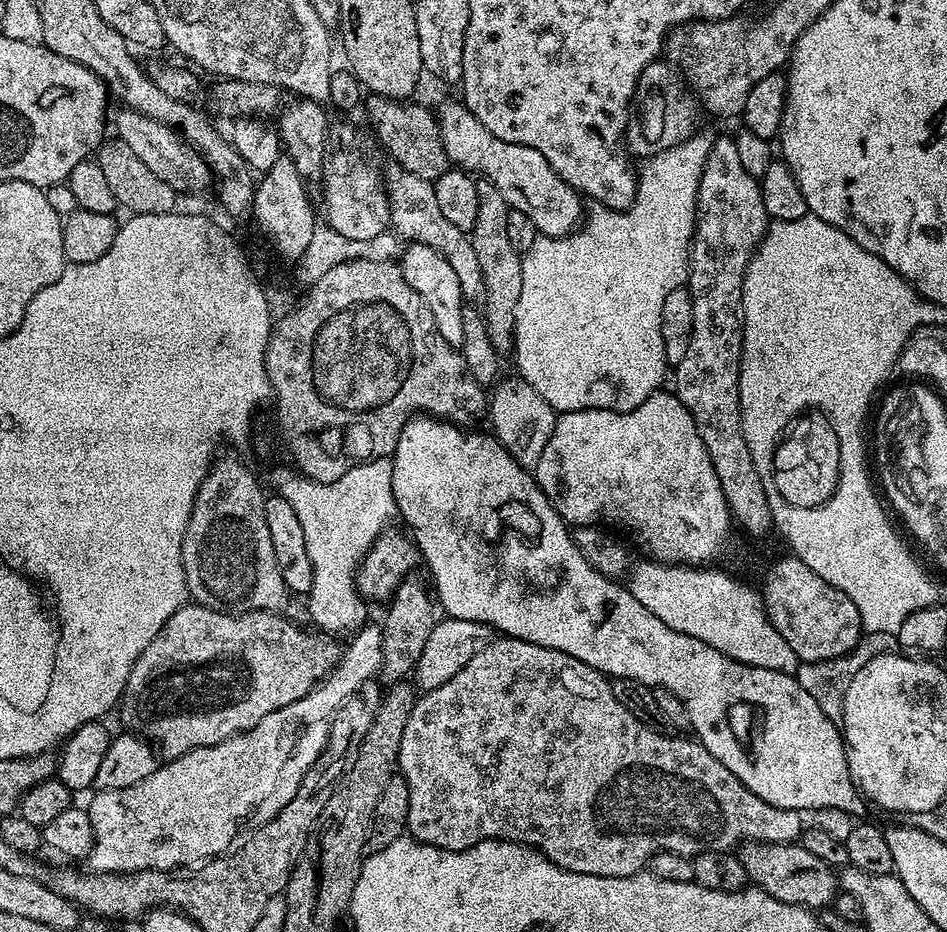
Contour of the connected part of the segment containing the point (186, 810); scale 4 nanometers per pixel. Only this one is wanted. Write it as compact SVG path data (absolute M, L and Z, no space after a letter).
M365 623L349 639L353 640L343 649L336 669L319 681L310 694L298 698L298 702L290 702L290 706L282 706L282 710L266 714L262 722L237 736L214 746L190 750L177 760L161 763L154 774L150 774L150 778L142 778L142 782L134 782L134 786L97 791L96 797L86 804L92 823L92 849L86 858L87 871L122 873L184 870L227 853L233 847L232 839L248 823L261 826L281 815L298 794L302 778L328 745L332 717L351 696L355 696L371 681L368 680L371 676L375 677L380 671L384 630L379 623L372 623Z

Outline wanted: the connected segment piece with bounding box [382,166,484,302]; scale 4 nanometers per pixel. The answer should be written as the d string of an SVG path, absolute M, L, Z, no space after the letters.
M392 166L388 176L386 172L383 177L382 183L388 194L388 205L392 215L391 231L396 231L404 242L430 246L430 250L438 250L438 254L442 254L442 258L446 258L446 262L450 262L450 267L454 269L458 286L462 286L465 301L479 301L484 294L482 266L478 266L478 256L474 254L471 239L442 215L442 209L438 207L438 197L434 195L433 181L418 178L418 174L410 174L405 168Z

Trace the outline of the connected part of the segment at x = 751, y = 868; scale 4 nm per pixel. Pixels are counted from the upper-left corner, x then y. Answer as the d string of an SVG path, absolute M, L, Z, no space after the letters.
M744 842L739 845L738 855L746 870L748 880L766 894L778 898L778 902L821 910L829 907L838 895L838 876L832 865L822 862L822 858L810 854L810 850L806 850L803 843L757 844L755 842Z

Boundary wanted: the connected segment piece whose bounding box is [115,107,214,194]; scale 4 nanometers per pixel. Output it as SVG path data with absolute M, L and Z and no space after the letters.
M121 107L119 111L116 116L115 135L122 142L126 142L126 146L130 146L130 150L134 150L139 160L154 174L158 174L158 178L162 178L166 186L170 186L178 194L184 194L184 192L204 192L211 180L213 183L212 169L176 129L154 118L146 118L146 114L138 114L132 108Z

